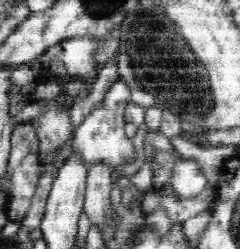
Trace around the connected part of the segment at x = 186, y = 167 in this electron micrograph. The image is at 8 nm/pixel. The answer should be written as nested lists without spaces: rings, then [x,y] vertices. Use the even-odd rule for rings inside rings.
[[[179,159],[171,175],[171,184],[177,196],[191,199],[207,188],[207,179],[197,162],[191,159]]]

